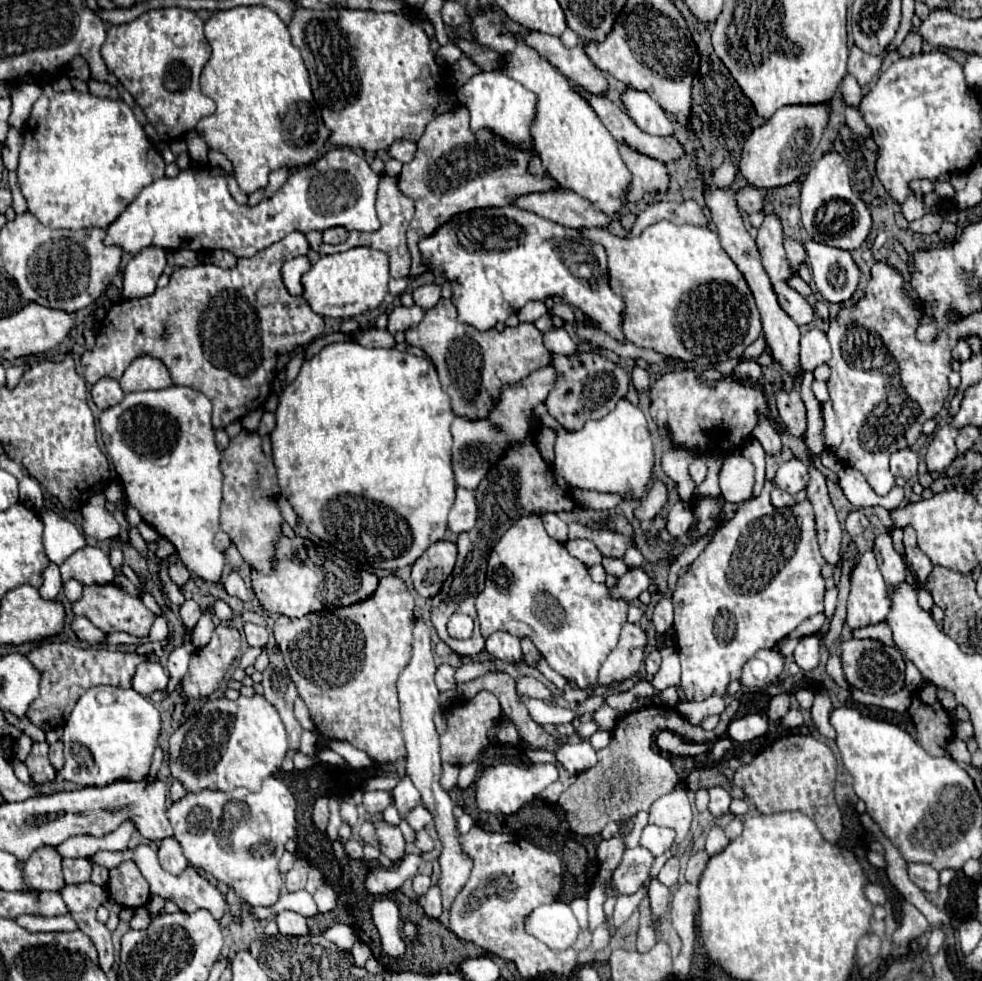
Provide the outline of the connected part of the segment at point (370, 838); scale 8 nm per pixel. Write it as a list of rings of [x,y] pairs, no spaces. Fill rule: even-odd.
[[[363,822],[363,824],[361,824],[361,830],[359,830],[359,836],[363,836],[363,842],[367,842],[367,844],[371,844],[371,846],[379,846],[379,840],[377,840],[373,822]]]

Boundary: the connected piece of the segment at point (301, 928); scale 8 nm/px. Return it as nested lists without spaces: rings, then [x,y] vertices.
[[[281,912],[277,914],[277,926],[279,926],[279,932],[285,934],[285,936],[307,936],[309,930],[307,930],[307,920],[297,914],[297,912]]]

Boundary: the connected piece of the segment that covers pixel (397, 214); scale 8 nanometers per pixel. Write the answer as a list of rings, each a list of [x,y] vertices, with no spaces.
[[[385,174],[379,180],[379,192],[377,192],[377,216],[379,216],[379,222],[381,222],[381,228],[377,232],[349,232],[349,238],[343,244],[337,244],[337,246],[325,244],[321,240],[321,232],[309,232],[305,236],[307,236],[309,246],[319,254],[337,254],[337,252],[345,252],[345,250],[355,248],[355,246],[369,246],[369,248],[381,250],[389,258],[391,276],[393,278],[405,278],[409,274],[409,264],[411,264],[409,250],[407,250],[407,244],[405,244],[405,232],[407,232],[407,226],[413,218],[413,212],[415,212],[415,202],[399,190],[397,178]]]

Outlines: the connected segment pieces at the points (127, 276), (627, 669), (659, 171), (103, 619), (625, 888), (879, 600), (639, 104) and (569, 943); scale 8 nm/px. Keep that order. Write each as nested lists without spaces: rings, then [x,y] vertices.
[[[143,250],[143,254],[133,256],[123,272],[123,292],[121,298],[135,300],[151,296],[157,288],[157,280],[167,266],[167,254],[163,250]]]
[[[625,624],[617,648],[609,654],[609,658],[599,670],[599,684],[627,680],[631,674],[639,672],[645,658],[647,658],[647,632],[641,630],[639,626]]]
[[[625,142],[619,144],[619,154],[633,176],[631,184],[627,188],[627,194],[625,194],[627,202],[639,202],[643,198],[643,194],[649,190],[651,192],[667,190],[667,186],[669,186],[667,174],[669,172],[667,172],[667,166],[663,162],[637,152],[635,148],[631,148]]]
[[[117,584],[83,586],[83,596],[77,602],[73,602],[71,610],[73,610],[75,616],[85,616],[87,620],[91,620],[91,624],[97,626],[105,634],[109,634],[109,632],[127,632],[135,638],[145,638],[145,636],[149,636],[149,630],[155,622],[153,612],[143,606],[141,598],[139,596],[129,596]]]
[[[637,846],[631,850],[625,850],[621,866],[613,874],[613,896],[631,896],[635,894],[643,882],[649,878],[649,868],[653,864],[653,856],[649,850]]]
[[[873,550],[861,554],[851,574],[851,592],[847,600],[847,626],[851,630],[885,622],[893,600],[879,572]]]
[[[627,90],[623,94],[623,102],[629,108],[629,114],[633,122],[653,136],[671,136],[673,134],[673,122],[665,114],[665,110],[649,98],[647,92],[639,90]]]
[[[553,902],[547,906],[539,906],[527,918],[527,932],[547,944],[551,950],[561,952],[573,948],[579,926],[571,908],[565,902]]]

